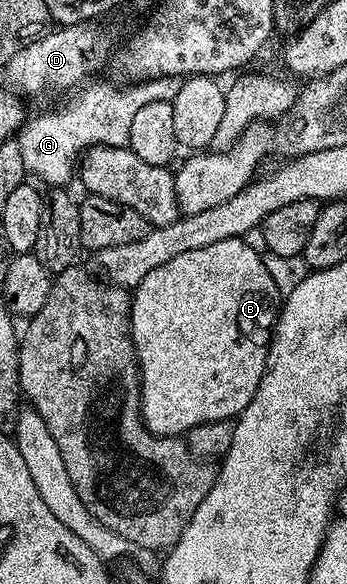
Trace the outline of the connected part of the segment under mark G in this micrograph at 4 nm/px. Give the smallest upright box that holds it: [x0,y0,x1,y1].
[18,75,181,185]

